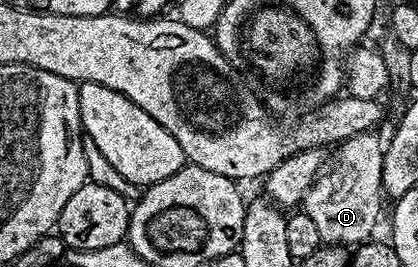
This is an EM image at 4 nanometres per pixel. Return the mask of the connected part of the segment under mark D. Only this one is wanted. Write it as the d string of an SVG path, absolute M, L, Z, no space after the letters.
M373 132L362 133L338 145L333 166L317 176L306 192L302 211L314 221L324 245L357 246L366 243L379 222L385 148L375 135Z

